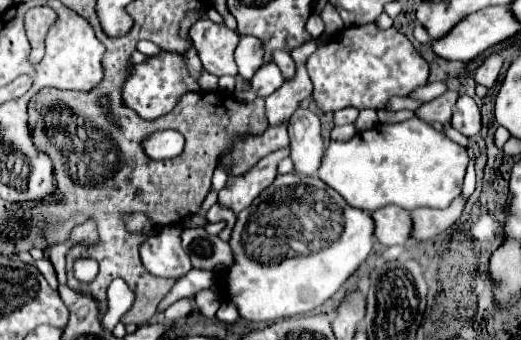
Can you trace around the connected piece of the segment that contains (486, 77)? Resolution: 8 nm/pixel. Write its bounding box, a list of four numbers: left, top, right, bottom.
[475,53,503,89]

